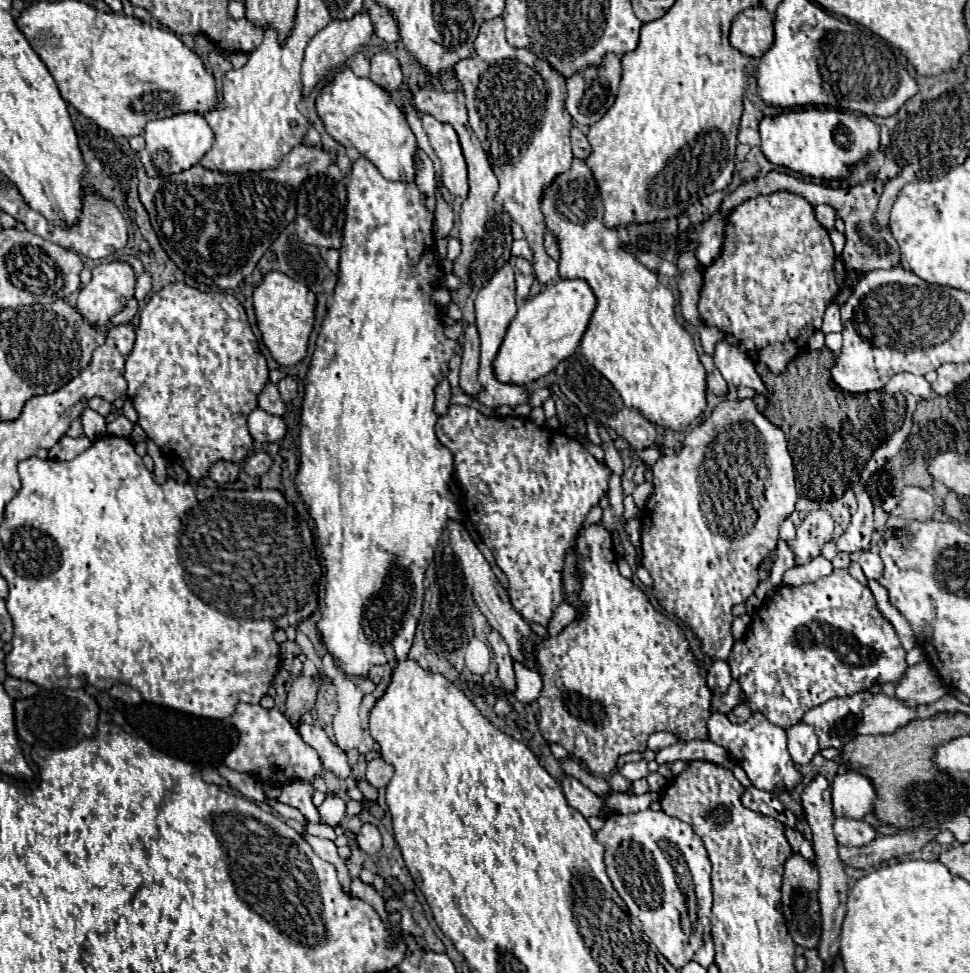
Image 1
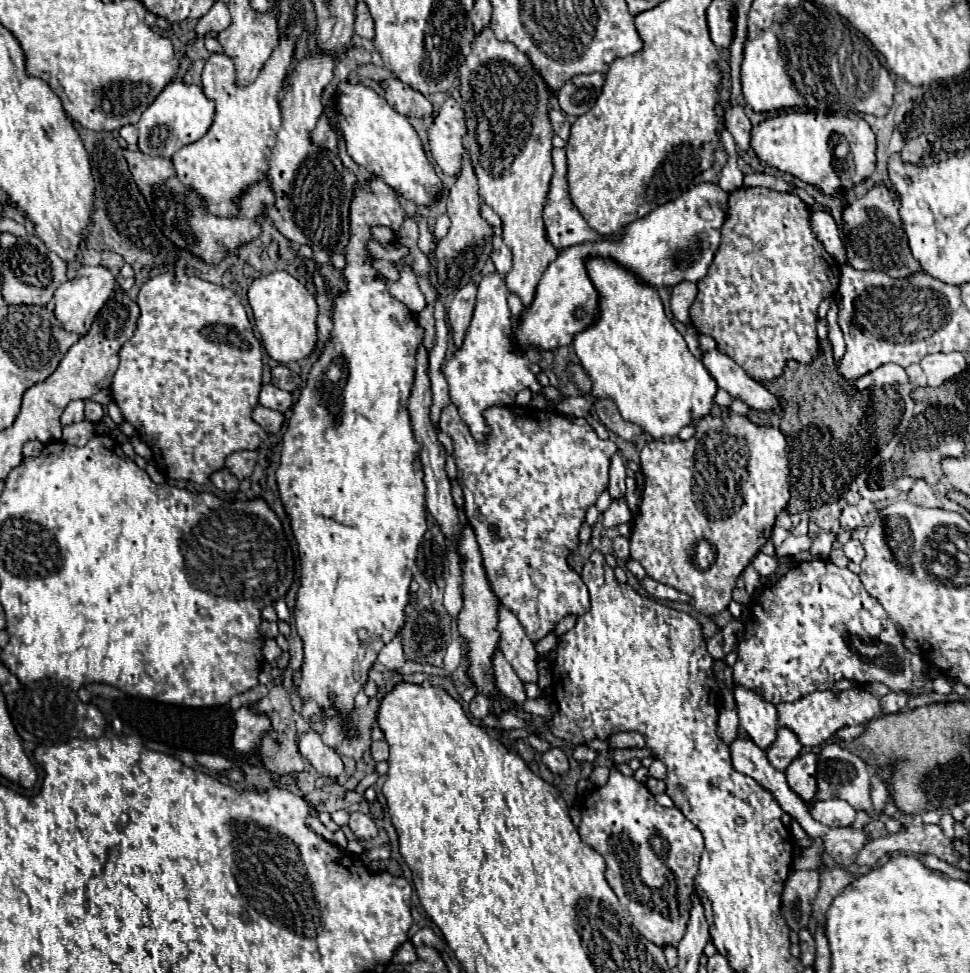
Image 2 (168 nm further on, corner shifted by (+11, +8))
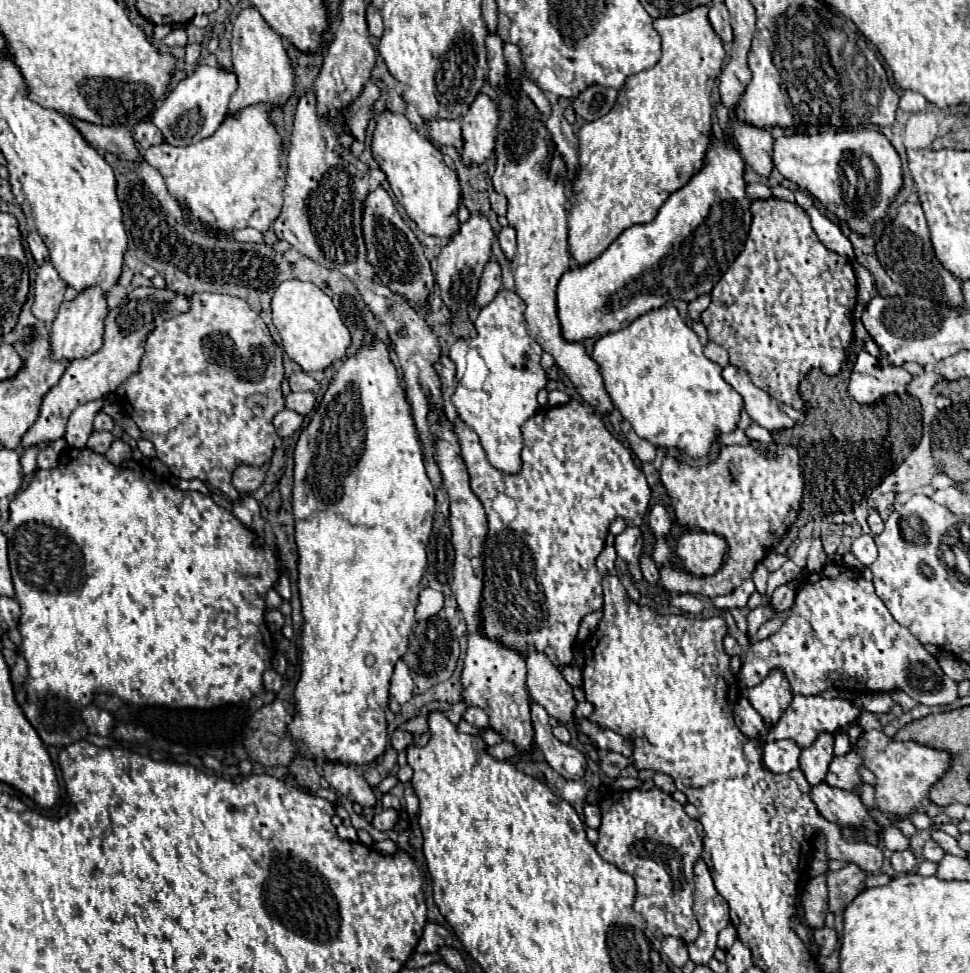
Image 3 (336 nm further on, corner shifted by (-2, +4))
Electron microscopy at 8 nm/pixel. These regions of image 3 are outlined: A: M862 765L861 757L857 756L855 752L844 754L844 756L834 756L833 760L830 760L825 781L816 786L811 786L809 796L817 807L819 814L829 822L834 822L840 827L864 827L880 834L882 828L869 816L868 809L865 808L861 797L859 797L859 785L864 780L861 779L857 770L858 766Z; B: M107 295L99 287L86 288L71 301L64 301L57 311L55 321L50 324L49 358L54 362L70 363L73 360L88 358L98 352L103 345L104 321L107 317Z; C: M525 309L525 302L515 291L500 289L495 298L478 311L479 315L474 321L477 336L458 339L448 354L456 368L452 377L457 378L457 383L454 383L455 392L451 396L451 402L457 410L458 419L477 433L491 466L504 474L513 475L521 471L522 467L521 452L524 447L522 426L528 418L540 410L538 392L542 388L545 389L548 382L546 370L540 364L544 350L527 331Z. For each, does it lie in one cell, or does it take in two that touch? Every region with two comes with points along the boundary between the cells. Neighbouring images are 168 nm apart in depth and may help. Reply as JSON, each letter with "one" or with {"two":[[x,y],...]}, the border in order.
{"A":{"two":[[824,782],[848,789],[858,795]]},"B":"one","C":"one"}

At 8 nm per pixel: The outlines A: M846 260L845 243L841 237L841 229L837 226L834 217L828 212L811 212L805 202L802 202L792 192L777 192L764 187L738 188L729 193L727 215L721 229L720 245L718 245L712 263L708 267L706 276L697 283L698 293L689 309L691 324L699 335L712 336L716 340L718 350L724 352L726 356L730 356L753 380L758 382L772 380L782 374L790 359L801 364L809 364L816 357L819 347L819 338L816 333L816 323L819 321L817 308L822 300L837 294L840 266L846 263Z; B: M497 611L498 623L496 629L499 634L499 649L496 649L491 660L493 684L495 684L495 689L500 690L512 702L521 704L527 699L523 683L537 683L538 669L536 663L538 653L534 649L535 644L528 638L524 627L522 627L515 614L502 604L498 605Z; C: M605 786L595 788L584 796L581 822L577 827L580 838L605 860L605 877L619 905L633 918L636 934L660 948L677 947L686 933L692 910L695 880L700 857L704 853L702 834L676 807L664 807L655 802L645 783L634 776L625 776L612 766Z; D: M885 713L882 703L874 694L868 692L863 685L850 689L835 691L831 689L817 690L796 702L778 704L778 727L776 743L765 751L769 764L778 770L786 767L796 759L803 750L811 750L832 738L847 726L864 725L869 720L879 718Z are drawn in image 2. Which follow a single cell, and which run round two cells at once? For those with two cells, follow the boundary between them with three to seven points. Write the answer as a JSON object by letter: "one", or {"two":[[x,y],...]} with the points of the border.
{"A":{"two":[[811,212],[809,222],[813,232],[829,256],[839,266]]},"B":{"two":[[499,648],[511,666],[522,683]]},"C":"one","D":{"two":[[779,727],[787,727],[797,737],[804,749]]}}

